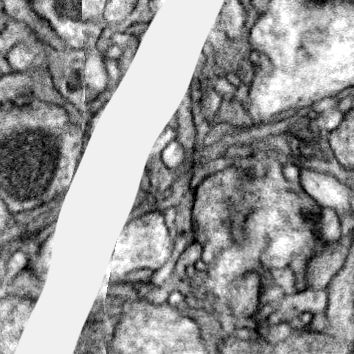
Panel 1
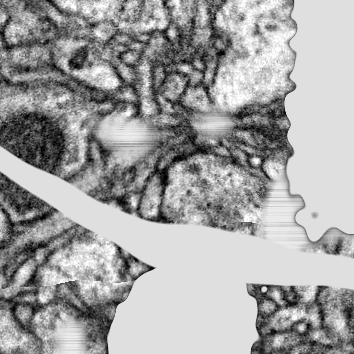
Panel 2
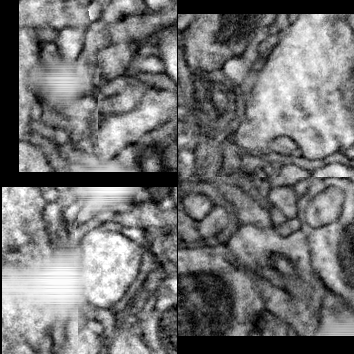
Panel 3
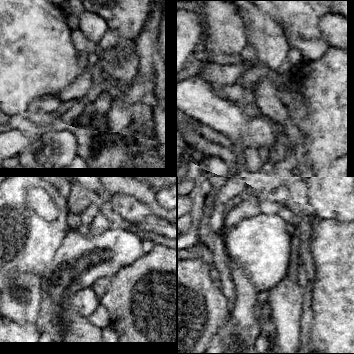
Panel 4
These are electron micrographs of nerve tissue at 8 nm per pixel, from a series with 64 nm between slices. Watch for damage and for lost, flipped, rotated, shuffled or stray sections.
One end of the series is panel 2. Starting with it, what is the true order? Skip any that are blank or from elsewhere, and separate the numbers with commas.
2, 1, 3, 4

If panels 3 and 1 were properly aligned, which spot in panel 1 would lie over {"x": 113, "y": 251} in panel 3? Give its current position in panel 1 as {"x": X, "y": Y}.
{"x": 153, "y": 239}

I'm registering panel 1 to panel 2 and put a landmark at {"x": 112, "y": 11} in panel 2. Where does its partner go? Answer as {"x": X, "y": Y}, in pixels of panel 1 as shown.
{"x": 102, "y": 5}

